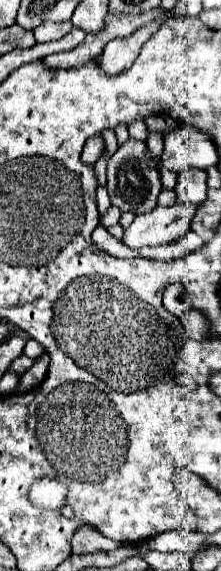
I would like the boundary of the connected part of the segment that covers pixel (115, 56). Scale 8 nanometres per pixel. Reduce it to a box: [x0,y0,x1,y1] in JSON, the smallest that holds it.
[100,20,162,76]

